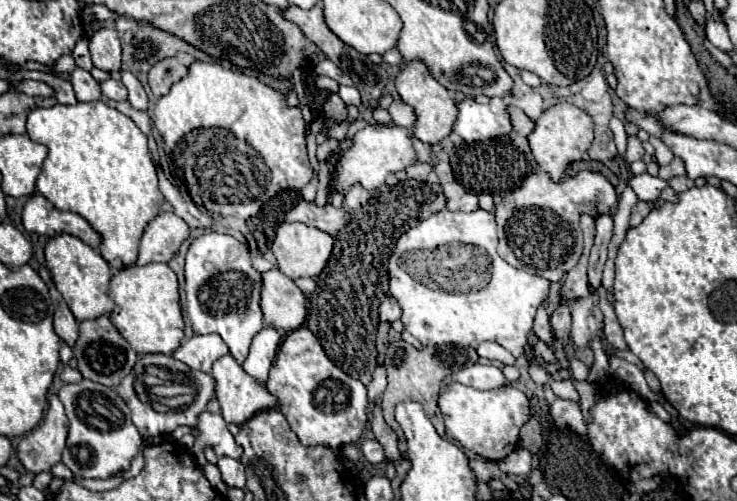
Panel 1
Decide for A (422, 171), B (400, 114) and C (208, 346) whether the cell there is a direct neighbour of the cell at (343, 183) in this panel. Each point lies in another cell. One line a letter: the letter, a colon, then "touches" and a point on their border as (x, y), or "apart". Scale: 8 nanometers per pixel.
A: touches (407, 167)
B: touches (402, 126)
C: apart

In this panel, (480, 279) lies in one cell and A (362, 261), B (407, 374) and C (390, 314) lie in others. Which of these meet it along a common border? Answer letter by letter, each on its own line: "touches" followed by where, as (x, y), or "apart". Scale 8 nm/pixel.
A: touches (398, 240)
B: touches (451, 344)
C: touches (398, 303)

